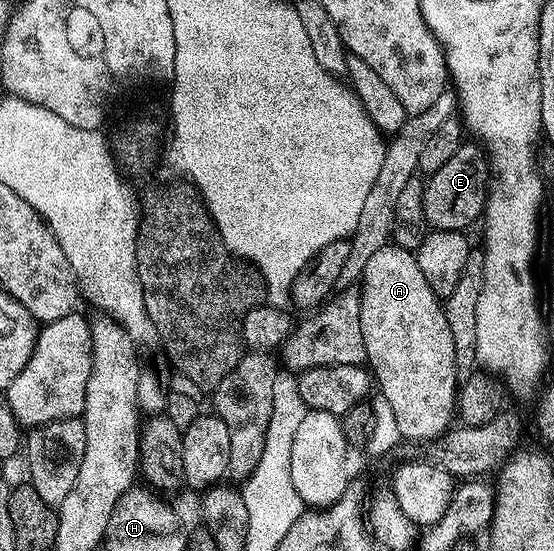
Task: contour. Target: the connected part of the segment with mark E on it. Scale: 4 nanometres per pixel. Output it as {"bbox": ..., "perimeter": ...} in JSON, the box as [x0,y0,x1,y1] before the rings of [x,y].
{"bbox":[424,143,488,230],"perimeter":[[[465,143],[458,147],[458,151],[454,151],[454,155],[449,159],[443,167],[438,167],[438,171],[434,171],[427,178],[424,186],[424,214],[432,229],[459,229],[467,230],[467,225],[472,225],[481,220],[484,212],[484,200],[488,198],[488,159],[479,144]]]}

